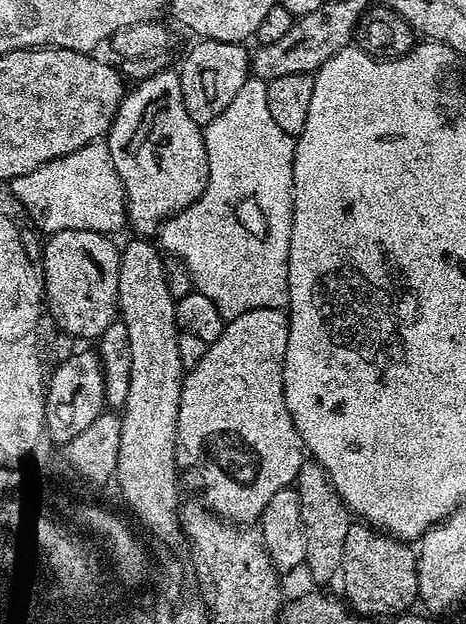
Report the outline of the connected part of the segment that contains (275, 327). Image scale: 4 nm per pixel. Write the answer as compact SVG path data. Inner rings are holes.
M259 308L250 310L241 316L235 316L233 320L225 323L222 334L213 344L209 344L202 362L198 366L187 369L184 385L182 386L182 398L178 406L178 426L176 427L177 445L196 444L196 473L189 478L188 484L196 488L195 498L201 505L224 521L235 525L248 526L259 521L260 515L270 502L270 498L277 494L280 488L291 488L296 483L298 470L306 459L306 449L294 422L290 418L290 410L286 410L286 398L284 397L284 359L286 358L286 338L288 337L288 313L284 308Z

